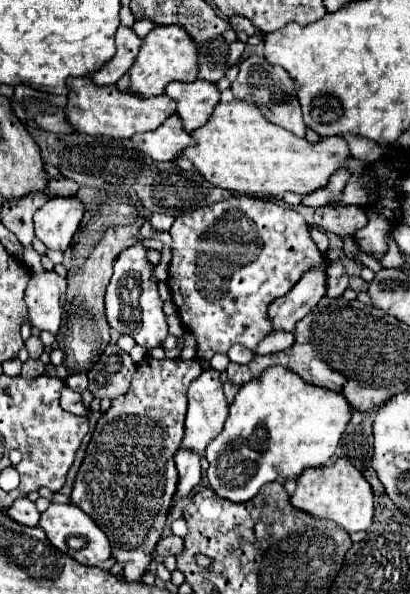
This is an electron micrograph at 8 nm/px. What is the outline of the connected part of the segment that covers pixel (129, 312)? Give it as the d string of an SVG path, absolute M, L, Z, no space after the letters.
M136 245L124 251L114 263L114 275L106 289L106 319L118 333L130 333L130 337L144 349L160 347L168 335L166 315L162 313L162 299L158 295L158 281L152 277L152 265L146 261L146 249Z

